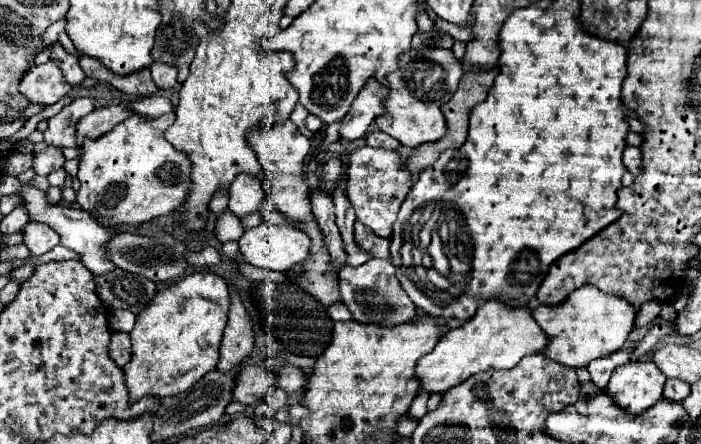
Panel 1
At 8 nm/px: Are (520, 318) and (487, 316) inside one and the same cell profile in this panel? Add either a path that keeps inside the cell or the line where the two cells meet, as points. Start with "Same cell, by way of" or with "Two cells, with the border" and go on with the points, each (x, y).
Same cell, by way of (504, 314)

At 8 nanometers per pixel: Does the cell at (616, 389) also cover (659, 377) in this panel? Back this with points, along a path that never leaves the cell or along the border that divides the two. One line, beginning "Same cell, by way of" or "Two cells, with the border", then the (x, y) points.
Same cell, by way of (623, 377), (643, 380)

